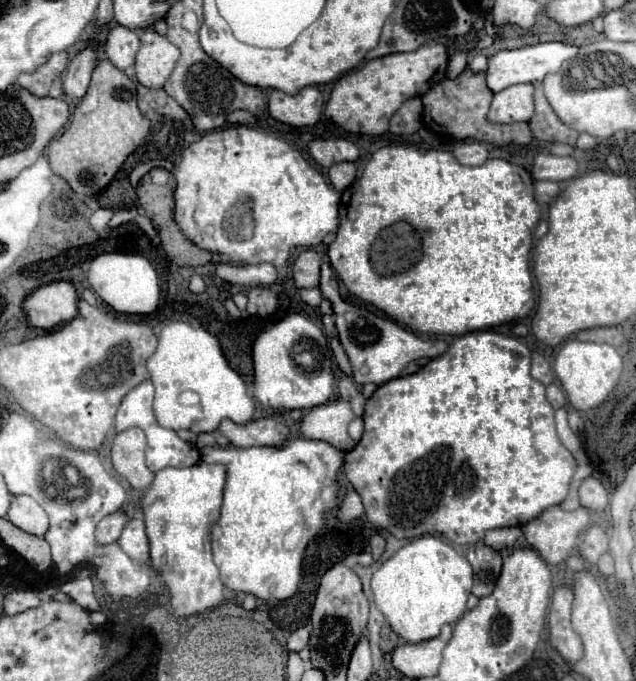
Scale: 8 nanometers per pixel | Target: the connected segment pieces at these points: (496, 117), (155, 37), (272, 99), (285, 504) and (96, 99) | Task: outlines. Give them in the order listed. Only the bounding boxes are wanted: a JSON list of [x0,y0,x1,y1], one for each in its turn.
[[489,85,533,123],[137,29,179,89],[269,87,323,127],[203,439,345,599],[49,59,149,197]]

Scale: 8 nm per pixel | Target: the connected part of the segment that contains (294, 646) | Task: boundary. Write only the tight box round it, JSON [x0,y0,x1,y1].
[287,627,309,651]

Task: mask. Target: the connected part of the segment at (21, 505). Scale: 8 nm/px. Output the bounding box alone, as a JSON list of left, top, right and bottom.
[7,495,49,537]

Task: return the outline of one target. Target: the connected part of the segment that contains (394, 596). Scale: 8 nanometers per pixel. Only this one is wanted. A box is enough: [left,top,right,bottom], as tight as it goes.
[371,535,473,643]

